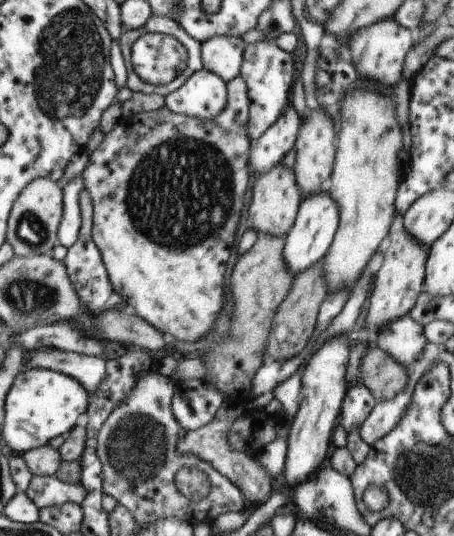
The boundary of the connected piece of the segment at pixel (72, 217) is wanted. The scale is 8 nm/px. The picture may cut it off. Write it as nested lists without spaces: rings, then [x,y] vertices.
[[[78,175],[76,179],[72,179],[70,183],[64,185],[64,219],[58,227],[58,245],[70,249],[80,233],[80,225],[82,225],[82,217],[80,217],[80,207],[78,207],[78,195],[84,189],[82,177]]]

